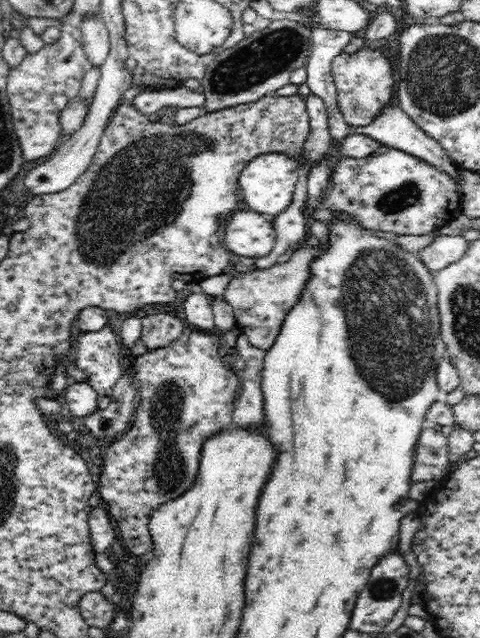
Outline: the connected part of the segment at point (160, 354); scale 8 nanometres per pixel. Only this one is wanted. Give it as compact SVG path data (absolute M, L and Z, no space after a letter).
M192 326L184 328L180 338L165 348L150 351L134 361L134 377L138 380L136 408L130 428L116 437L108 447L101 474L96 483L97 494L108 509L110 518L116 520L122 542L129 551L140 556L151 553L154 548L148 524L152 512L190 489L199 472L202 446L208 438L222 430L234 427L236 390L240 386L240 375L219 354L222 336L216 337Z

